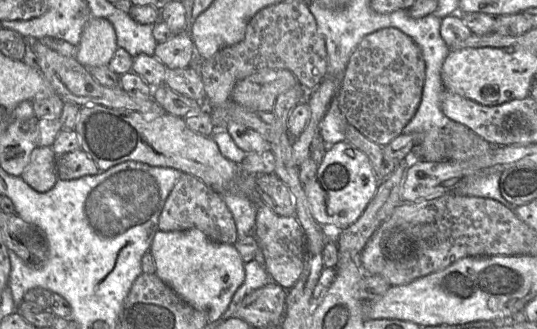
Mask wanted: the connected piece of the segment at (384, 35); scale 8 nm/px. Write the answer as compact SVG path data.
M387 27L366 35L349 59L338 92L338 105L347 123L381 147L390 143L402 134L404 126L411 120L419 107L425 69L425 61L420 47L401 30Z

